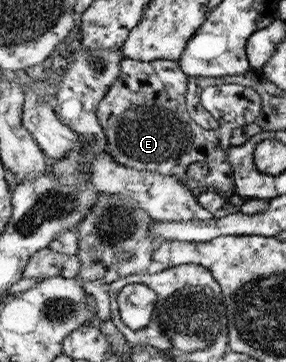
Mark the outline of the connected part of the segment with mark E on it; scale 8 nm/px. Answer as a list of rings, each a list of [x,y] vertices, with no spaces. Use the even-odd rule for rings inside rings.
[[[125,57],[120,63],[118,80],[98,105],[97,116],[105,131],[106,151],[125,168],[174,175],[193,189],[194,194],[208,189],[221,191],[228,197],[235,187],[233,169],[227,163],[230,133],[221,135],[219,128],[207,129],[190,116],[186,105],[188,76],[178,61],[137,61]],[[193,163],[205,163],[208,167],[208,175],[201,181],[186,181],[186,169]]]

